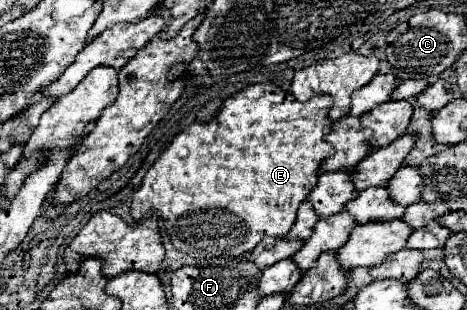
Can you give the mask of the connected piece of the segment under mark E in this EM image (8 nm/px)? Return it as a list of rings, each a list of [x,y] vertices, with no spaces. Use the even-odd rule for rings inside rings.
[[[250,84],[232,94],[210,122],[190,124],[156,158],[142,186],[134,192],[130,206],[132,218],[142,220],[146,214],[158,210],[172,246],[196,260],[210,260],[216,256],[238,258],[248,254],[266,236],[282,238],[282,234],[288,234],[292,228],[300,202],[316,184],[320,162],[334,154],[332,144],[324,140],[330,122],[330,106],[332,98],[328,94],[318,94],[302,104],[276,84]]]

